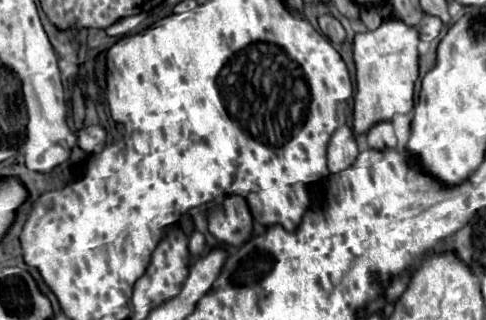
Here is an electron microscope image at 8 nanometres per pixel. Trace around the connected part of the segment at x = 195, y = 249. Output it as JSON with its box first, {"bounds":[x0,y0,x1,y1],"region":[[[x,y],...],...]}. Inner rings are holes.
{"bounds":[189,232,205,256],"region":[[[193,232],[191,238],[189,238],[189,250],[193,256],[201,254],[203,252],[203,246],[205,246],[205,236],[201,232]]]}

